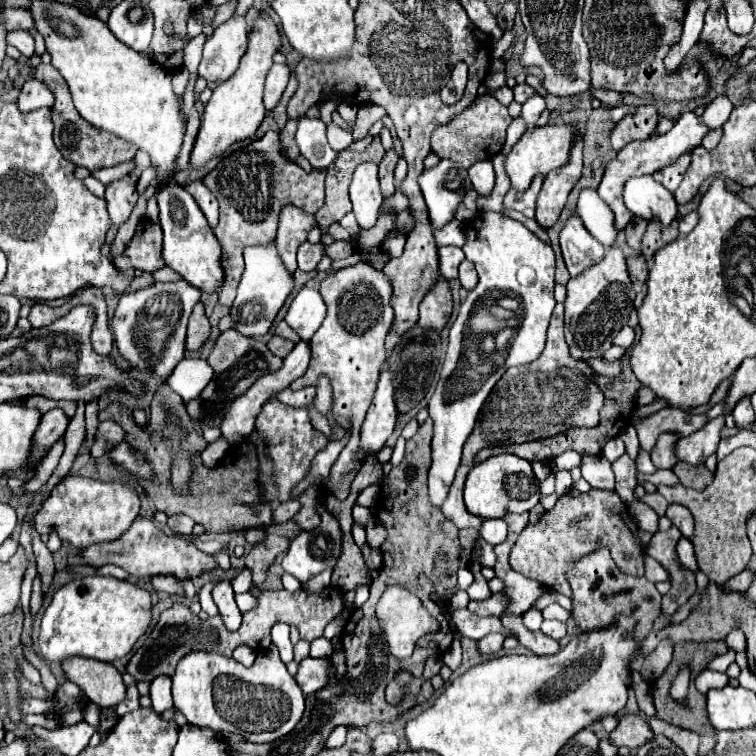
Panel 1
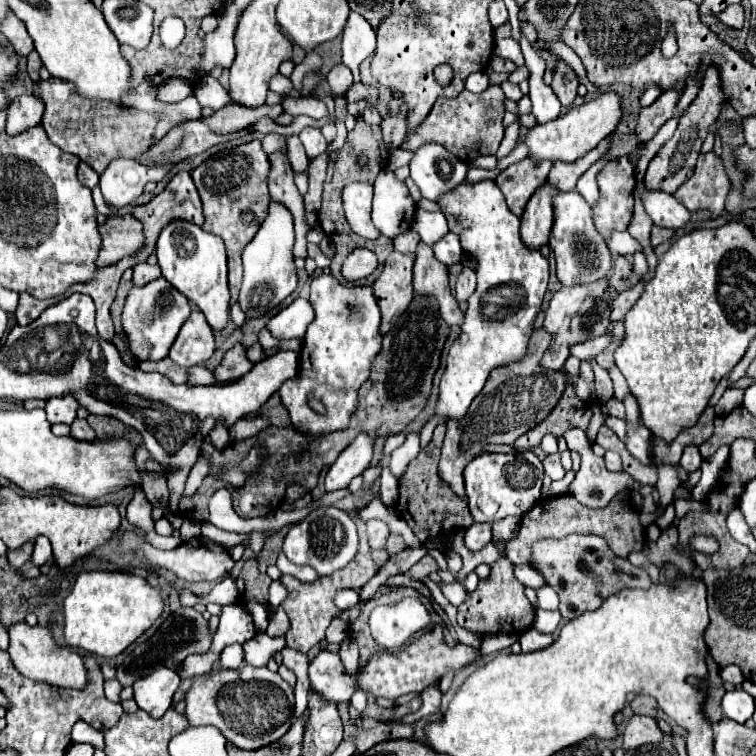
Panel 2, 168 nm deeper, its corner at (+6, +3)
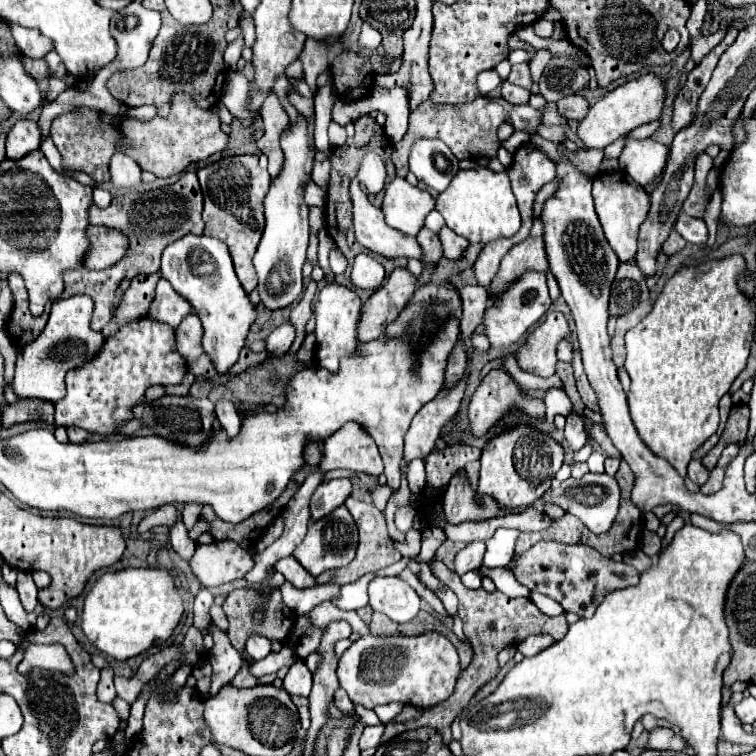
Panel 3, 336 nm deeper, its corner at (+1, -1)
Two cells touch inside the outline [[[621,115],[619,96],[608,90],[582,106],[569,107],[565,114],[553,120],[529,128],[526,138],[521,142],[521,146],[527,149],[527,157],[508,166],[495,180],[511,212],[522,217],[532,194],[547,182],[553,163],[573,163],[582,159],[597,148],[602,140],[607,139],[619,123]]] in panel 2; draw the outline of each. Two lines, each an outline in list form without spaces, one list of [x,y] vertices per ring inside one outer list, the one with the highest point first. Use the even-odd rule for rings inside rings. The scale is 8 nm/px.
[[[608,90],[582,106],[569,107],[565,114],[558,115],[553,120],[529,128],[521,146],[527,149],[527,159],[535,165],[544,160],[549,163],[573,163],[597,148],[602,140],[607,139],[619,123],[621,115],[619,96]]]
[[[525,157],[498,174],[495,182],[505,198],[506,205],[516,216],[522,217],[532,194],[547,182],[552,165],[553,163],[547,160],[535,165]]]

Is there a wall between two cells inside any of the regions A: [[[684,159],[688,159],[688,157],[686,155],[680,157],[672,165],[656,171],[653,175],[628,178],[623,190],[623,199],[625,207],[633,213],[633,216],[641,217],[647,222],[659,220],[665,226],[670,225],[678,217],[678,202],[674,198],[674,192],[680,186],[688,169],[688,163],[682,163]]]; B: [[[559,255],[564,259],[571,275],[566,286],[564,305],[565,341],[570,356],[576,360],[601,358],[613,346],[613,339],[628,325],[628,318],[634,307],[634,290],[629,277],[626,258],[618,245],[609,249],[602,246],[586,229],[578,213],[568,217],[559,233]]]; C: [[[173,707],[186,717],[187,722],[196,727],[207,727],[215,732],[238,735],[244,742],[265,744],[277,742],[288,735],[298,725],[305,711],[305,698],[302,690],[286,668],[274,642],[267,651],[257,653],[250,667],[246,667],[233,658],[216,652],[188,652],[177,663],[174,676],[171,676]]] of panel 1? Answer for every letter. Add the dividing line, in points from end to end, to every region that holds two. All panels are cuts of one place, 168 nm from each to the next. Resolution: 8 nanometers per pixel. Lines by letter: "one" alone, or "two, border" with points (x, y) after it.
A: two, border (653, 175), (655, 180), (673, 194)
B: two, border (607, 249), (605, 255), (598, 262), (595, 262), (572, 278)
C: one

